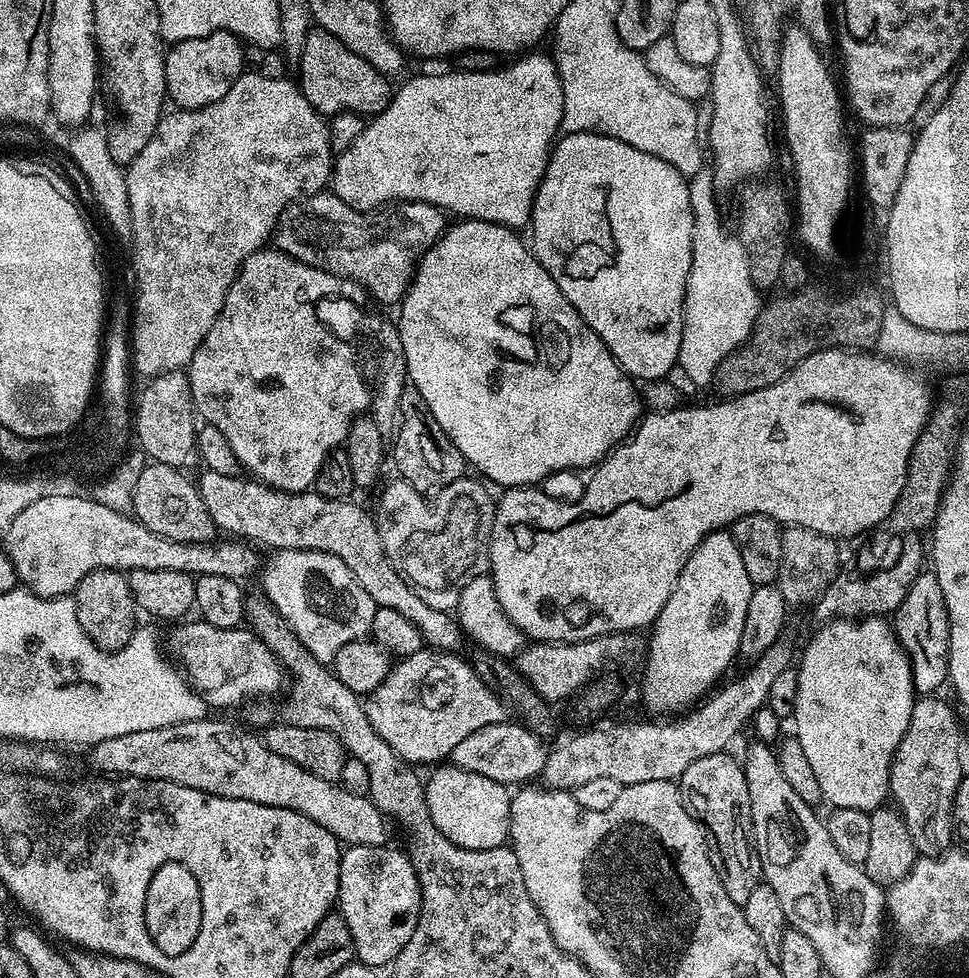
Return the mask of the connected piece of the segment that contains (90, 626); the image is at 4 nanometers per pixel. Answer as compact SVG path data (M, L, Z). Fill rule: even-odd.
M99 568L77 586L74 599L76 601L76 617L84 633L94 641L101 652L117 652L130 642L132 633L138 627L138 609L136 599L128 585L128 577L123 572L115 572L109 568Z

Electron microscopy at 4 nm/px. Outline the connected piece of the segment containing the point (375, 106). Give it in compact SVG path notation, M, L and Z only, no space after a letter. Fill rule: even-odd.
M312 26L308 30L298 64L300 92L314 111L325 118L343 112L354 112L363 118L371 118L383 112L394 95L393 85L388 85L391 84L389 77L383 76L377 68L370 66L366 58L354 54L354 50L350 50L348 54L346 45L334 42L334 38L328 38L328 32L319 26Z

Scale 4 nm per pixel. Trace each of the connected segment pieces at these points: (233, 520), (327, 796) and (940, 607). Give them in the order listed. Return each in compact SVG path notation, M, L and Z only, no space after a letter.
M209 470L202 472L198 479L200 497L202 502L206 502L206 510L221 533L232 538L243 538L256 546L265 544L271 550L289 548L295 552L310 550L334 554L350 566L354 578L358 578L358 586L370 594L377 608L398 610L398 614L410 618L423 634L425 645L442 652L456 652L459 644L465 643L466 637L455 615L448 613L447 616L442 609L427 604L424 601L427 599L407 584L398 570L394 570L382 546L380 530L371 511L351 504L352 500L348 498L341 503L330 501L315 490L277 492L255 478L242 480L241 475L226 477Z
M212 719L191 720L162 726L158 730L138 730L134 734L106 738L102 742L91 745L89 752L92 753L89 754L88 760L100 771L97 772L100 774L115 774L120 778L136 776L139 780L165 780L174 782L178 786L190 786L190 790L202 790L206 794L214 794L222 798L238 798L246 802L258 802L264 806L294 810L318 822L318 826L330 830L330 834L334 834L337 840L348 846L389 843L389 821L368 796L350 794L350 790L346 790L343 784L335 780L318 778L318 774L310 774L310 770L290 762L282 754L274 754L274 750L267 748L263 739L253 734L247 727L235 728L224 720Z
M924 570L910 586L894 613L896 642L908 655L912 667L912 686L920 694L936 694L948 679L948 607L938 586L935 571Z

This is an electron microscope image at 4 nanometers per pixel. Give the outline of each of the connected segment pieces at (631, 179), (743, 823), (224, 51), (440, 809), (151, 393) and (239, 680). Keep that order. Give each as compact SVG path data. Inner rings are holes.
M570 132L561 135L555 141L548 158L548 168L536 190L536 200L532 203L532 240L530 248L536 260L554 278L558 290L578 310L585 324L591 326L594 334L602 338L602 342L610 350L610 354L620 364L620 369L640 382L662 380L669 375L671 368L677 367L682 346L682 326L684 325L684 295L686 294L686 278L692 265L692 202L688 197L688 180L670 162L658 158L654 154L646 154L646 150L638 150L618 138L600 136L597 132Z
M727 751L706 754L698 762L690 762L680 775L680 795L693 818L700 821L708 841L708 856L714 870L726 886L726 894L735 904L743 905L750 898L750 890L762 883L760 856L752 839L752 811L750 790L746 786L743 763Z
M214 32L209 36L194 36L191 40L173 43L164 57L164 87L169 101L177 109L205 108L223 98L234 82L246 70L245 45L232 32Z
M440 766L436 770L432 777L427 777L424 790L428 817L436 829L450 843L466 850L505 847L512 826L512 796L509 789L482 774L455 766Z
M183 371L166 372L163 376L156 376L151 379L152 384L140 396L140 405L138 403L134 408L134 432L140 439L143 455L149 461L157 464L165 464L171 468L183 469L184 464L188 464L197 455L197 431L198 431L198 413L192 402L192 388L188 384L188 377Z
M199 618L193 620L193 624L176 626L181 628L172 632L172 648L187 679L202 693L205 704L213 709L232 708L244 699L252 702L264 698L260 696L276 696L283 688L285 691L285 669L276 653L263 644L255 632L244 626L219 628Z

